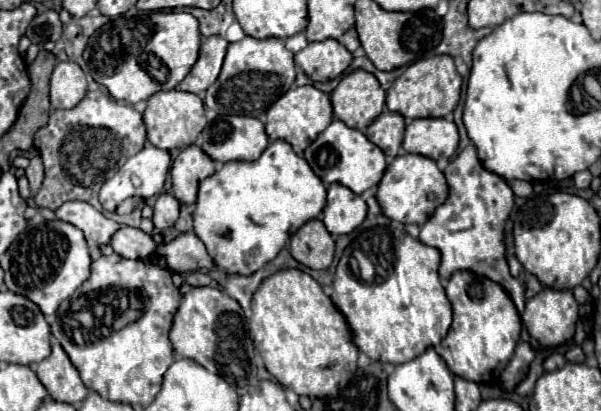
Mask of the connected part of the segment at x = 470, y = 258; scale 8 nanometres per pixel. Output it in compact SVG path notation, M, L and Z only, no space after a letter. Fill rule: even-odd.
M473 145L465 147L443 171L449 187L447 201L441 203L433 215L421 225L419 241L439 249L439 277L445 283L453 271L473 271L475 275L485 275L487 279L499 283L519 311L525 309L525 283L523 279L515 279L509 273L509 265L505 265L505 245L503 245L503 227L513 207L513 191L507 181L491 171L487 171Z

